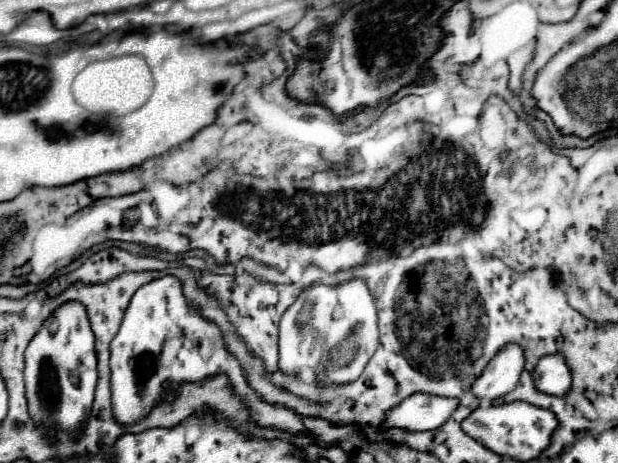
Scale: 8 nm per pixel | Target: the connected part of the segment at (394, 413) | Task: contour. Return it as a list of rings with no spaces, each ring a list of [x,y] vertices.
[[[414,393],[406,397],[398,407],[392,407],[388,417],[380,423],[380,429],[406,429],[406,431],[432,431],[438,429],[456,409],[458,401],[448,397],[436,397],[428,393]]]

